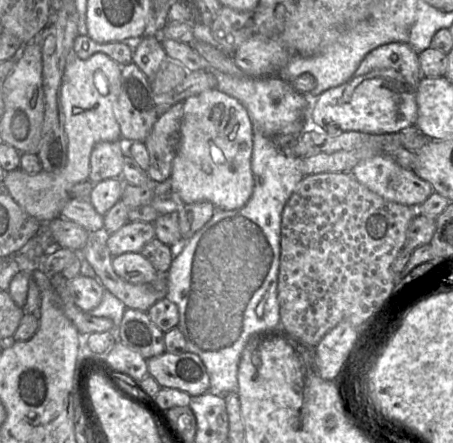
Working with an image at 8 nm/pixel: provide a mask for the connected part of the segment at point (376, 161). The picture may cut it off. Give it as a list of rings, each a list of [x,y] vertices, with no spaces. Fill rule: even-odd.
[[[380,154],[364,159],[350,173],[384,199],[411,208],[418,208],[434,193],[429,182],[401,167],[390,155]]]

